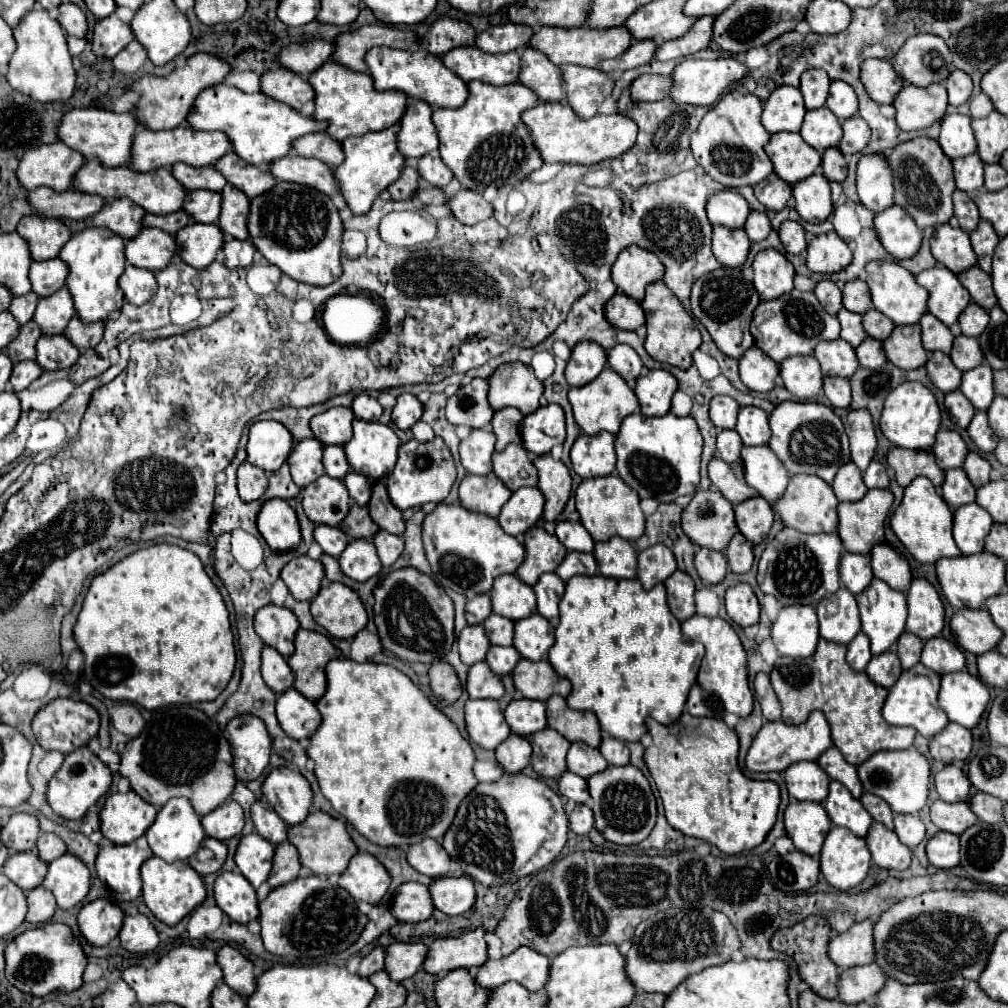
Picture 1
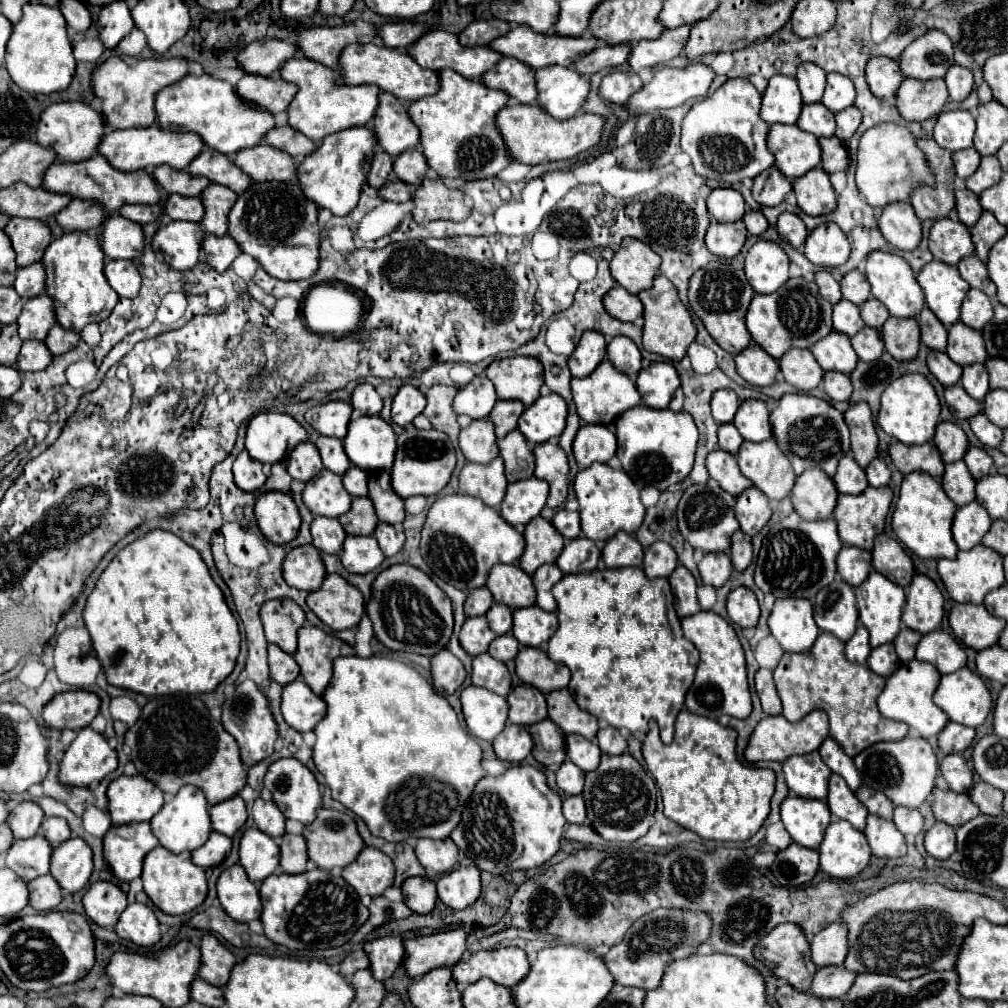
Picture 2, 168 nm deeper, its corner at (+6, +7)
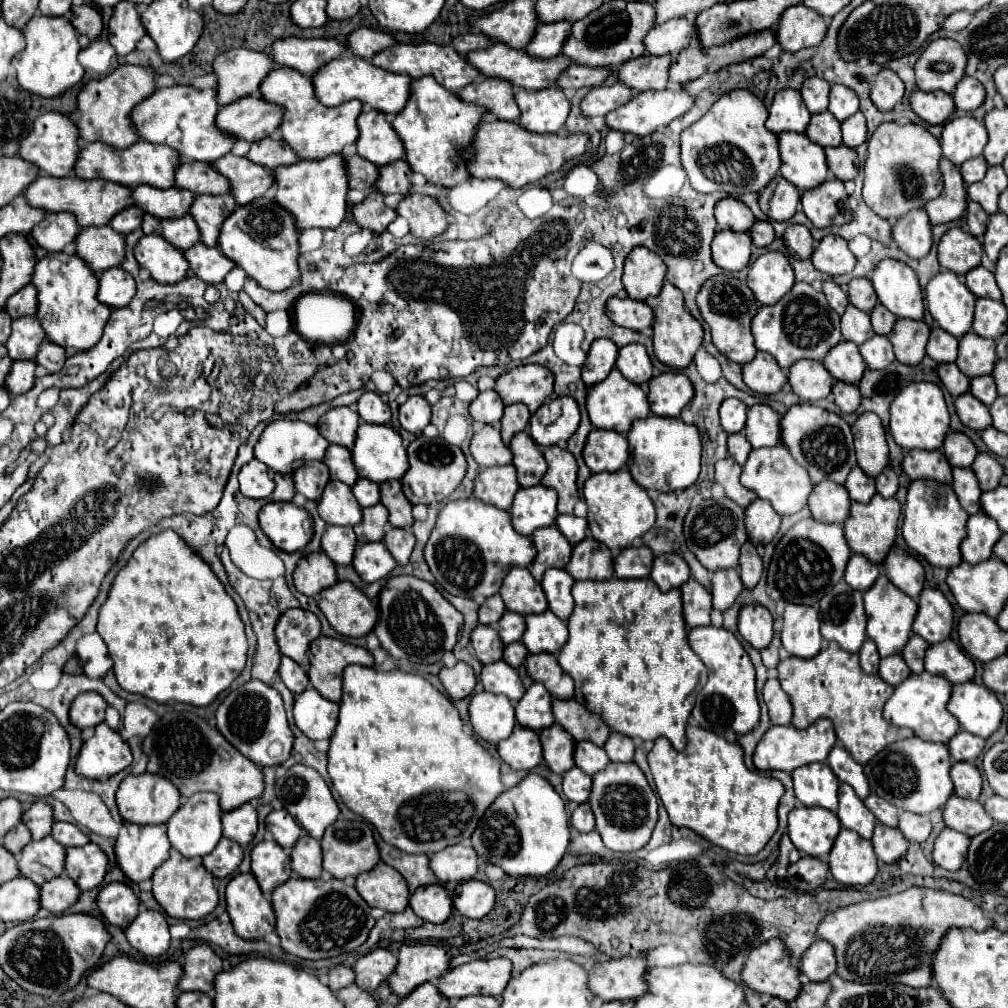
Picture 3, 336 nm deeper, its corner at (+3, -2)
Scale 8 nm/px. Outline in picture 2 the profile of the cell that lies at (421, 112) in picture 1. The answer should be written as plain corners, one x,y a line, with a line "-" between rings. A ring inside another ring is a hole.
379,94
379,106
375,110
371,130
377,146
381,146
393,158
419,144
417,126
409,120
405,108
407,104
395,96

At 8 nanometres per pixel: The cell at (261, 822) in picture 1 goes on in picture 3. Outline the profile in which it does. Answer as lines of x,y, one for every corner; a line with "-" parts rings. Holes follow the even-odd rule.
272,811
268,817
266,817
266,831
272,833
274,841
284,849
284,851
290,851
294,847
294,843
298,841
298,837
302,835
300,827
296,825
296,821
284,811

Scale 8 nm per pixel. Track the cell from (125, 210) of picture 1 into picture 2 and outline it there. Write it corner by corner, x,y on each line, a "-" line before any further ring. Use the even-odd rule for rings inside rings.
71,200
69,206
55,214
55,220
65,232
83,232
99,228
101,220
105,220
105,214
101,208
97,208
97,204
89,204
87,200

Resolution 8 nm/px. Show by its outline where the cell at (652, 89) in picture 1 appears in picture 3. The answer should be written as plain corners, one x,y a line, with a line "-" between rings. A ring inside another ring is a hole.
602,85
594,87
584,99
582,99
582,113
588,117
596,115
608,115
612,109
618,109
620,105
626,105
628,99
632,99
632,89
628,85

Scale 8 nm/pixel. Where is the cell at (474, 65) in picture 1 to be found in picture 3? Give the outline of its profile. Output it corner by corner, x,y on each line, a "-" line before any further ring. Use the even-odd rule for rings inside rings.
422,43
422,45
394,45
390,49
386,49
384,53
378,53
374,59
372,59
374,65
382,65
384,69
388,71
394,71
394,73
408,73
412,75
414,79
420,79
424,75
432,75
436,77
436,81
440,85
444,85
448,91
452,93
460,93
460,89
464,89
466,85
478,81
482,75
480,71
470,65
470,61
456,53
456,49
452,45
438,45
438,43

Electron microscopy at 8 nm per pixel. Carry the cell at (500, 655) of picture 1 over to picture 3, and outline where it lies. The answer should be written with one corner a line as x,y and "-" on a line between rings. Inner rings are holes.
510,643
510,645
504,647
502,659
512,667
520,667
524,663
526,655
528,655
528,649
522,643

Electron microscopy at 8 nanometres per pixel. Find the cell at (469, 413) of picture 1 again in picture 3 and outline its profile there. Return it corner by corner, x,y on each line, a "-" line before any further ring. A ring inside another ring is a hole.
482,391
470,403
470,417
480,423
488,423
488,425
498,423
502,411
504,411
504,403
496,391

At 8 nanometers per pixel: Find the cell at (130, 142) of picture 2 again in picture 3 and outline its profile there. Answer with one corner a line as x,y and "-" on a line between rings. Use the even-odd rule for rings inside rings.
138,141
128,149
114,149
104,143
90,143
80,151
80,157
76,161
76,175
84,179
102,177
106,181
114,181
126,187
138,187
138,185
154,185
158,189
170,189
172,187
172,169
180,165
180,157
176,157
174,149
168,149
166,145
152,145
148,141

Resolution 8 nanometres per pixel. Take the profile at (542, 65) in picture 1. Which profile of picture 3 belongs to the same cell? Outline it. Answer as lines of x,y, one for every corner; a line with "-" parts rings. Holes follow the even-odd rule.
486,77
480,83
474,81
472,85
460,91
460,97
468,103
486,107
498,119
516,121
516,117
520,117
520,109
516,109
516,101
514,101
514,87
508,85
504,79

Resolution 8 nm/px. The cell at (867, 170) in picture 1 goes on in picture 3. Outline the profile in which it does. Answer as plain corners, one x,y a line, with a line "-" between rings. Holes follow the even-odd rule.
884,123
868,141
868,157
864,165
864,203
880,217
894,221
910,209
924,207
942,193
942,175
938,161
942,157
940,141
922,125

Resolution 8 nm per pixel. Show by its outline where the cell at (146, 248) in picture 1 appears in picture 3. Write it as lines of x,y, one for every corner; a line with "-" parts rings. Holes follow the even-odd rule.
110,225
96,229
82,229
76,237
76,253
92,267
94,273
120,267
124,261
126,239

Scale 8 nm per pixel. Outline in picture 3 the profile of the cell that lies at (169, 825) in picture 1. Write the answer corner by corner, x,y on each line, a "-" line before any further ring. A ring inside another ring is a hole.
196,793
192,797
188,797
178,807
178,811
166,821
170,845
174,849
178,849
178,853
182,853
188,859
190,857
204,857
204,855
208,855
218,845
218,841
222,837
220,815
222,815
222,811
220,811
216,793

